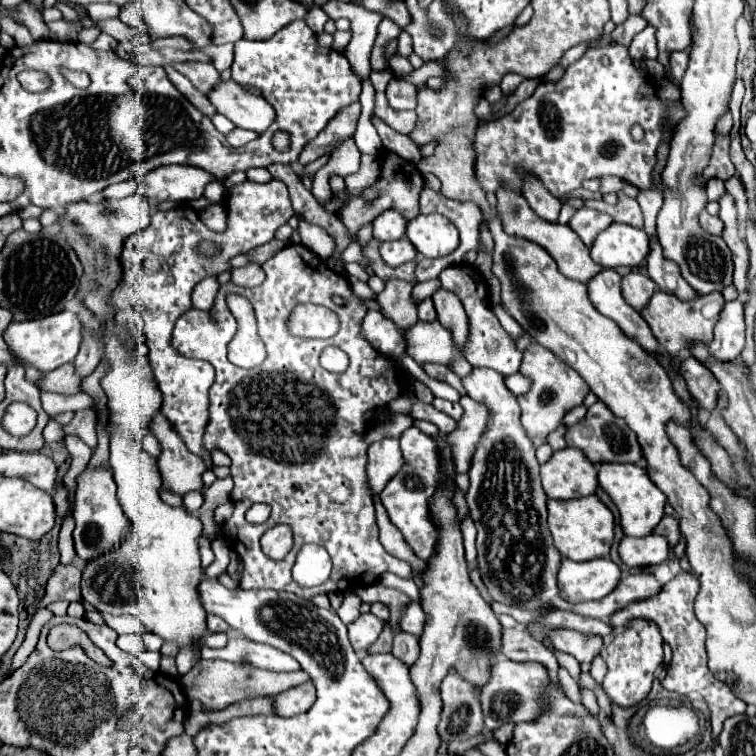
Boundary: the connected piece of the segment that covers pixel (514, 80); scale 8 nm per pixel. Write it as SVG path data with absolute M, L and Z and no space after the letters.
M506 74L500 82L500 88L504 94L510 94L510 92L514 92L514 88L518 88L518 84L522 80L524 80L524 76L520 76L520 74Z

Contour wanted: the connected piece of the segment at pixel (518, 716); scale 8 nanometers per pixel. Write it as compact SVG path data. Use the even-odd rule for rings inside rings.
M500 660L490 670L490 680L478 690L478 698L482 704L486 730L494 732L506 722L532 722L542 712L542 706L538 702L540 692L548 684L548 674L542 664L518 664L512 660Z

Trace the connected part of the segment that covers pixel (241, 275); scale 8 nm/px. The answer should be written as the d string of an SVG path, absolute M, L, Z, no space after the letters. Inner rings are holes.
M250 262L238 270L232 270L232 282L238 286L260 286L264 282L264 278L266 278L266 274L264 274L262 266L254 264L254 262Z

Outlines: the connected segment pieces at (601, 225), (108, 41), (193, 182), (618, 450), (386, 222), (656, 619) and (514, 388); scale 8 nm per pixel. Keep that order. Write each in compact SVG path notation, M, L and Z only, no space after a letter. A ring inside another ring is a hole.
M580 208L574 218L568 222L568 226L580 236L580 240L590 248L596 236L612 224L612 218L604 212L598 212L594 208Z
M101 32L94 43L94 48L102 51L114 50L118 45L118 41L105 32Z
M162 166L140 178L140 188L136 190L136 194L146 196L146 200L150 200L154 208L168 200L190 202L204 194L204 186L210 180L214 180L214 176L194 166Z
M596 402L594 406L590 406L584 420L580 420L576 426L568 428L566 444L572 448L580 448L592 464L602 464L602 462L632 462L632 464L636 464L636 462L642 462L642 450L636 440L636 434L628 428L628 424L622 418L616 418L606 408L604 402Z
M386 210L384 214L380 214L372 226L374 226L374 236L380 240L380 242L386 242L386 240L400 240L404 238L406 234L406 218L400 214L400 212L394 212L394 210Z
M678 574L670 584L666 584L662 588L662 592L658 596L654 596L654 600L640 600L640 602L634 602L630 606L626 606L624 610L616 612L610 622L612 626L622 632L624 628L628 628L630 620L634 618L642 618L642 620L650 620L658 626L664 642L670 644L672 648L673 656L670 662L670 666L667 668L666 678L662 680L662 686L666 690L672 690L672 692L678 692L678 694L690 694L690 692L698 692L710 706L710 712L712 712L712 718L710 718L710 724L712 724L712 734L718 736L722 732L722 724L724 720L728 720L730 716L736 716L736 714L742 714L746 710L746 704L734 696L732 688L718 682L712 672L708 670L708 656L706 656L706 629L699 622L698 618L694 616L694 600L696 600L696 594L698 594L698 580L696 576L692 574Z
M516 372L514 376L508 376L505 379L505 384L507 388L510 388L510 392L516 394L516 396L520 396L520 394L524 394L524 392L530 390L530 378L522 376L520 372Z

